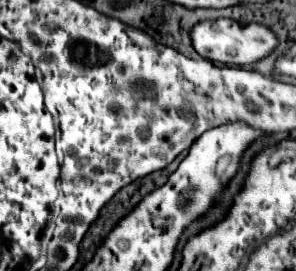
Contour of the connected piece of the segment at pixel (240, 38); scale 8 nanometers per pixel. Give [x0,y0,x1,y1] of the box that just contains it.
[192,19,278,67]

